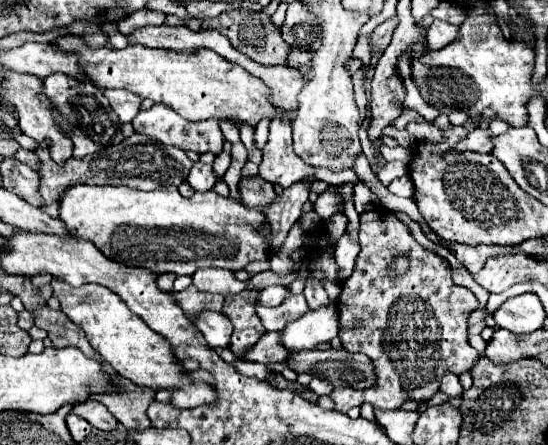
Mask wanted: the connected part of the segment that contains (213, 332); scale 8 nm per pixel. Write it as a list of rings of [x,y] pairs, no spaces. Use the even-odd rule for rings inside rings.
[[[203,311],[199,315],[199,321],[195,319],[195,325],[203,333],[203,337],[205,337],[207,345],[211,349],[225,349],[225,347],[229,347],[231,335],[233,335],[233,325],[223,313]]]

